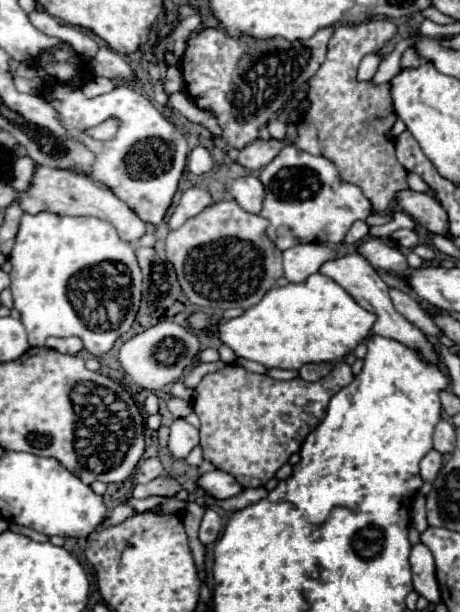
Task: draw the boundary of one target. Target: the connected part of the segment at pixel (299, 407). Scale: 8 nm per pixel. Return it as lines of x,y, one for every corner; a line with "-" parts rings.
344,361
336,363
326,377
314,383
304,379
276,381
268,375
250,373
238,363
208,373
196,387
192,403
194,413
200,417
204,459
214,463
216,469
230,473
244,489
266,485
322,421
330,397
352,381
352,367

